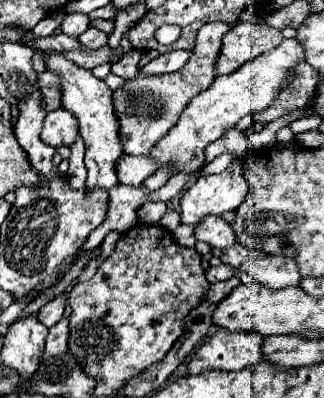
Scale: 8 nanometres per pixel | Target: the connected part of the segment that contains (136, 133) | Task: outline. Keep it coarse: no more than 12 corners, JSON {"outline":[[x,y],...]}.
{"outline":[[230,27],[198,31],[176,73],[114,91],[126,155],[146,155],[216,79]]}

